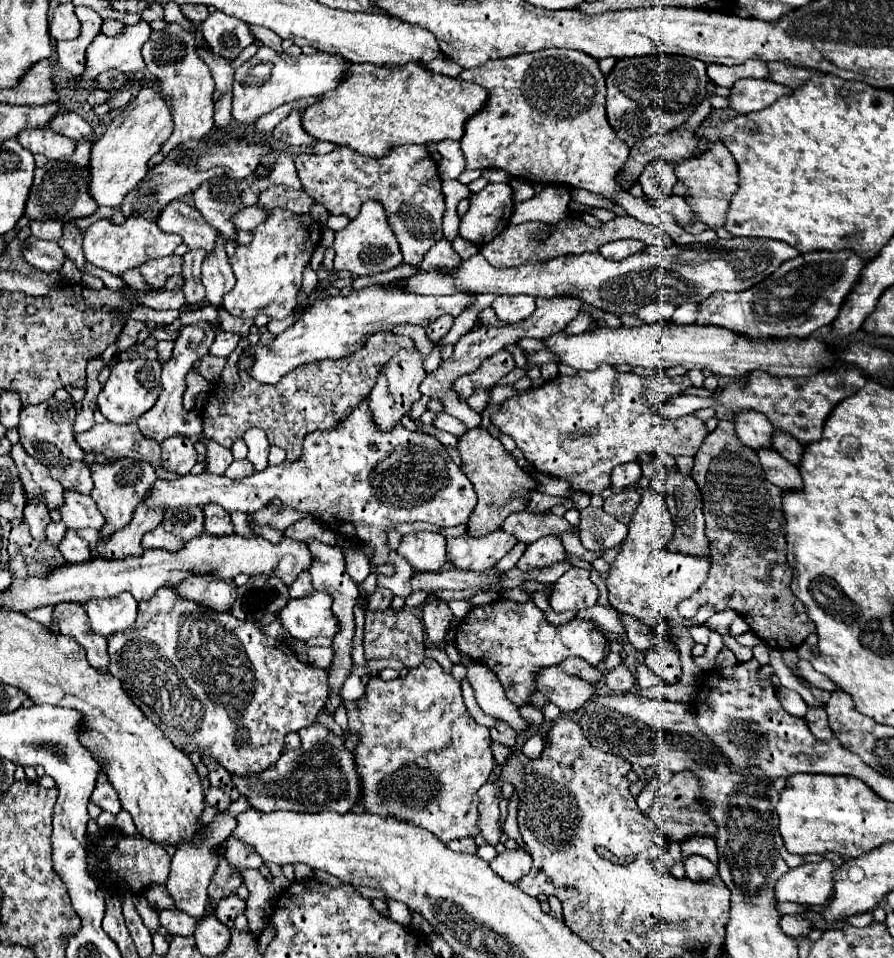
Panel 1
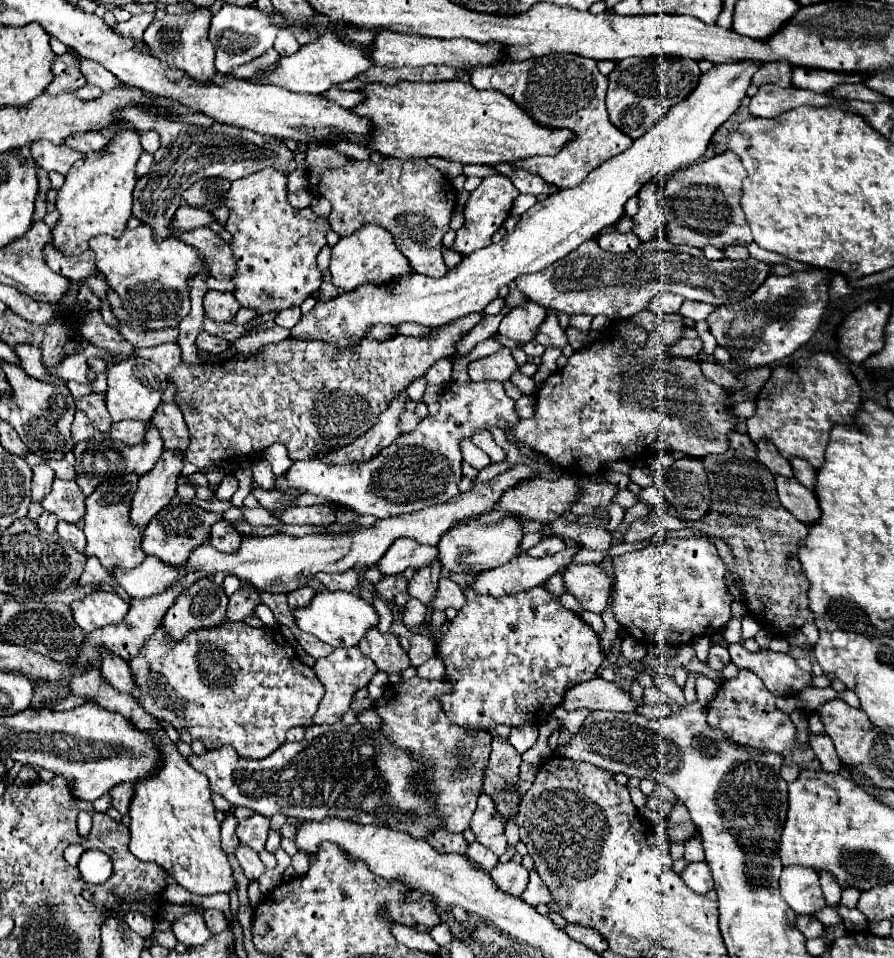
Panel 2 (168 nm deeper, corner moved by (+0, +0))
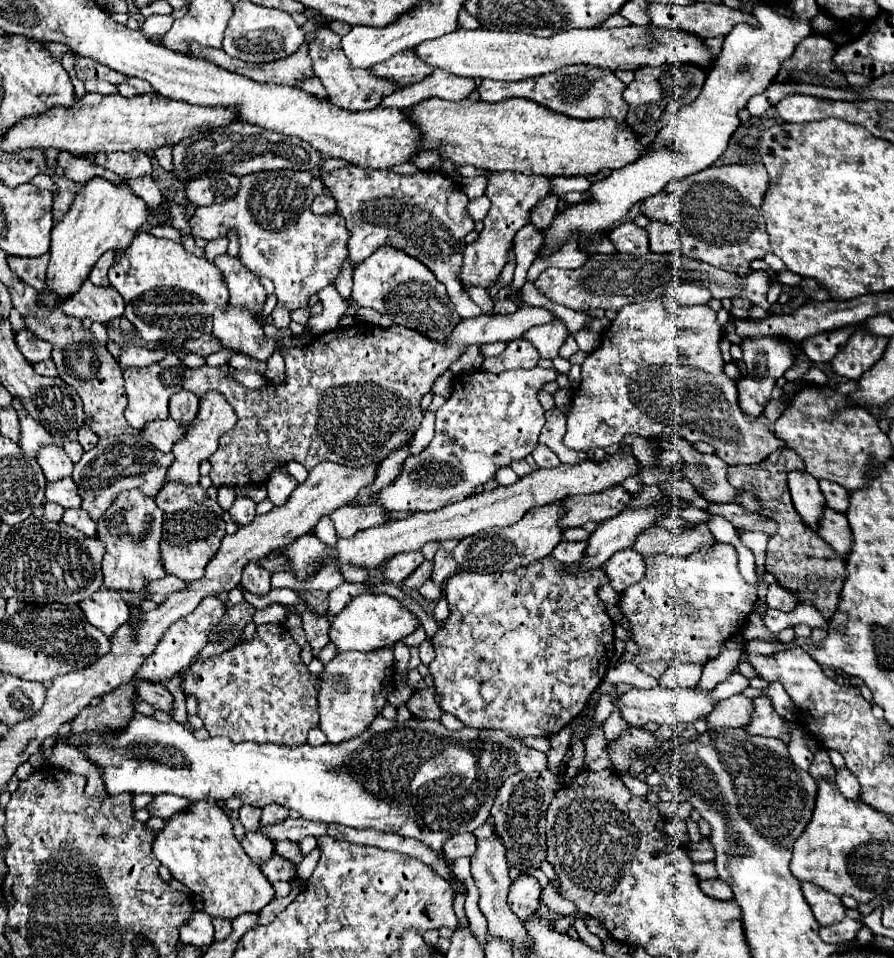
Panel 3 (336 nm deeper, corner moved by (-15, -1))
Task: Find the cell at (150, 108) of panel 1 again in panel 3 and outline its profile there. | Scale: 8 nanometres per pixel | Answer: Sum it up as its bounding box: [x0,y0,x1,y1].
[37,178,147,308]

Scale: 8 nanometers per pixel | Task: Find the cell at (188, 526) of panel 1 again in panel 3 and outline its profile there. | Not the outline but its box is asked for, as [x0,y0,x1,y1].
[161,508,225,582]

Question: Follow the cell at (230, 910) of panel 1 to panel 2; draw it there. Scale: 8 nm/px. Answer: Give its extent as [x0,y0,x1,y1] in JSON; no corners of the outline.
[204,909,228,933]

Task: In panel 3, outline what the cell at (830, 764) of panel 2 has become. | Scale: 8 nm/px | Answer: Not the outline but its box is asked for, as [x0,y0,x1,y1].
[837,768,859,800]

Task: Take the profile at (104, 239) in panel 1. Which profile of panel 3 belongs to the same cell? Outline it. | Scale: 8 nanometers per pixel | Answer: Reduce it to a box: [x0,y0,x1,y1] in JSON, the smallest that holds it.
[109,232,227,342]

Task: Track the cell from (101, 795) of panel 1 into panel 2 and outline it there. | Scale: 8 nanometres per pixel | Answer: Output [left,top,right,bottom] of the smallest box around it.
[108,783,132,815]

